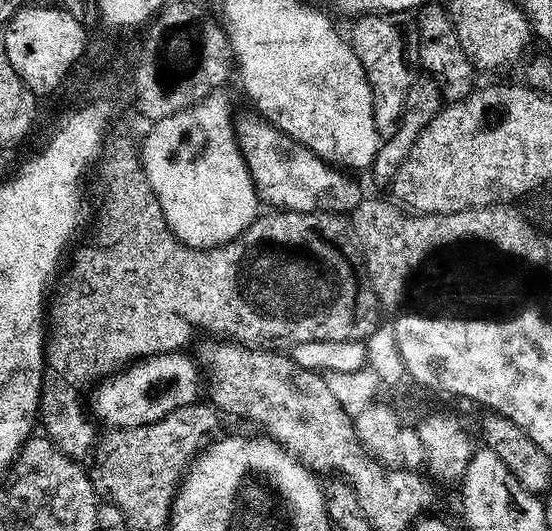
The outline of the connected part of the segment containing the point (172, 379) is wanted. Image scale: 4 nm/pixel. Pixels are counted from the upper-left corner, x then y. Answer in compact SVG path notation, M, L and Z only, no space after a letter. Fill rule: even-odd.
M185 352L156 354L100 379L95 387L97 395L93 398L93 406L91 402L96 421L101 424L106 422L106 427L119 430L139 428L143 424L163 420L163 416L175 412L175 408L198 401L203 394L203 374L198 363L194 359L192 362L187 355Z

